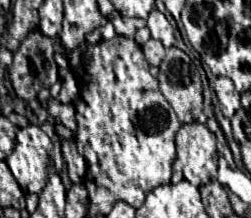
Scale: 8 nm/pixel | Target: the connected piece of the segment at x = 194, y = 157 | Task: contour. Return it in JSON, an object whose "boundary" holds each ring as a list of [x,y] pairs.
{"boundary":[[[191,122],[191,124],[183,124],[183,126],[179,128],[179,132],[177,132],[175,135],[175,145],[176,145],[176,158],[173,163],[171,180],[173,180],[173,170],[175,170],[175,168],[179,168],[179,170],[181,170],[181,174],[183,174],[183,179],[187,180],[187,182],[191,182],[193,186],[203,186],[203,184],[207,184],[207,182],[211,182],[211,180],[215,180],[215,178],[217,178],[217,150],[215,150],[215,136],[213,136],[213,134],[209,132],[209,128],[207,128],[205,124],[199,124],[199,122]]]}

